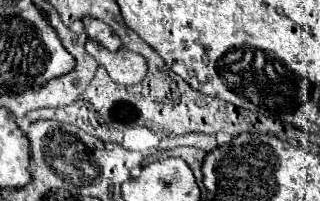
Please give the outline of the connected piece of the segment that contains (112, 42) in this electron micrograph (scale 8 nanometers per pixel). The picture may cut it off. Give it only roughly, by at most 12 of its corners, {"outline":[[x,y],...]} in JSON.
{"outline":[[84,17],[90,39],[112,53],[120,49],[120,37],[110,25]]}

